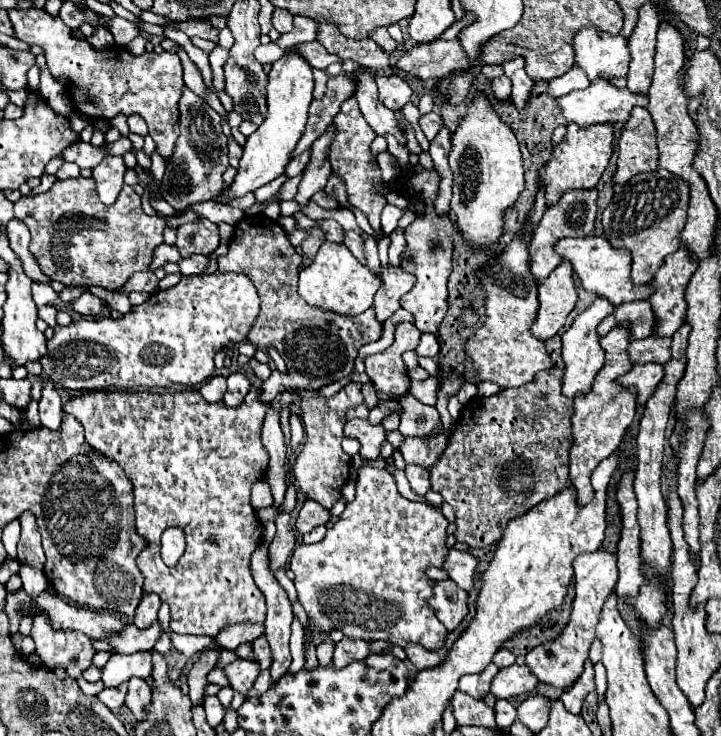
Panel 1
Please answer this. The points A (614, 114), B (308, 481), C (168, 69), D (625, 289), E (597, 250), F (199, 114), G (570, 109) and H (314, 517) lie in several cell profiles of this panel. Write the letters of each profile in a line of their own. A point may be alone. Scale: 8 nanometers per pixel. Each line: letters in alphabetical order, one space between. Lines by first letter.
A G
B
C
D E
F
H

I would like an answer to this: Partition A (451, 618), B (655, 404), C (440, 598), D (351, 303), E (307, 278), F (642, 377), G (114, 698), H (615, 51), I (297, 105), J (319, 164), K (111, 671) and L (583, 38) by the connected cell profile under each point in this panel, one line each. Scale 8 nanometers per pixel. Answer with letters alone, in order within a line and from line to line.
A C
B
D E
F
G
H L
I
J
K

